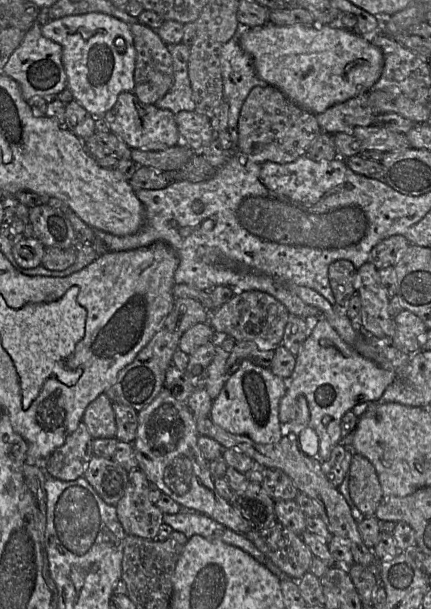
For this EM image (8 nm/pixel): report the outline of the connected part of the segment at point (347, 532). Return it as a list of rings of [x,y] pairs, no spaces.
[[[195,417],[195,419],[197,431],[200,435],[217,441],[224,448],[235,449],[248,455],[265,468],[282,471],[293,481],[299,493],[305,493],[314,499],[320,507],[320,518],[324,521],[328,530],[333,535],[341,536],[349,541],[355,563],[369,566],[380,561],[374,551],[364,544],[358,530],[358,521],[353,517],[350,505],[337,487],[325,476],[321,469],[321,463],[303,452],[302,449],[305,449],[305,445],[298,445],[298,442],[293,440],[293,437],[289,434],[283,436],[277,443],[260,444],[247,436],[235,435],[225,431],[212,422],[209,417]]]

